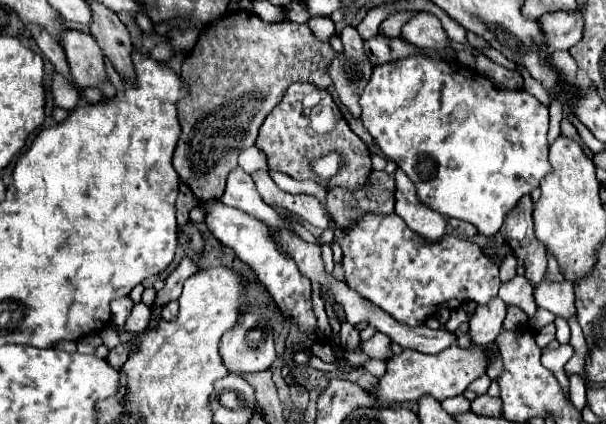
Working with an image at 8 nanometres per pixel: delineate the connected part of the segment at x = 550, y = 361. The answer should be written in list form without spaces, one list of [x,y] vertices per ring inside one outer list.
[[[569,343],[567,345],[559,345],[553,351],[543,349],[543,357],[541,357],[541,363],[555,373],[555,377],[557,377],[557,381],[559,381],[559,385],[561,385],[561,389],[563,389],[563,393],[565,393],[567,399],[569,399],[569,379],[567,379],[567,375],[563,371],[563,365],[571,357],[573,357],[573,347]]]

